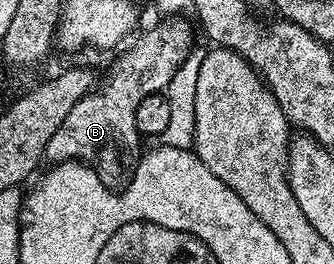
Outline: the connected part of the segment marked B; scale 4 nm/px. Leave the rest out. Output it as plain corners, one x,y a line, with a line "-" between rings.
165,18
162,24
154,26
150,32
145,32
141,37
138,35
132,41
133,45
118,58
109,72
105,81
98,83
94,91
87,93
75,106
71,106
71,114
63,118
63,126
51,134
51,142
47,142
44,159
49,162
63,160
75,160
95,169
99,178
114,190
125,188
133,177
133,171
137,169
137,162
143,155
143,137
135,126
135,110
143,98
155,96
166,91
165,87
177,76
177,71
185,64
189,51
193,48
194,25
185,18

